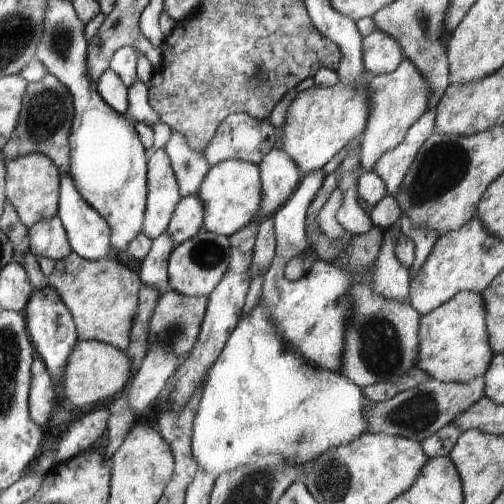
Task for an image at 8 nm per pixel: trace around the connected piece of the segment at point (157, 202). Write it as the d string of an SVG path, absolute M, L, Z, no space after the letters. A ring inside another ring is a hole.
M167 148L157 150L149 160L149 189L144 234L156 240L170 230L183 199L177 171Z

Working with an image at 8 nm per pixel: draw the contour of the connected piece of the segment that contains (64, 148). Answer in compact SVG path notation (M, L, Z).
M49 74L38 83L31 83L28 94L25 98L25 108L23 110L20 124L14 136L2 153L5 161L20 160L30 154L44 154L53 158L58 168L64 174L71 172L72 160L70 160L70 136L72 136L72 124L76 118L76 108L74 108L74 95L70 88L62 82L61 78Z

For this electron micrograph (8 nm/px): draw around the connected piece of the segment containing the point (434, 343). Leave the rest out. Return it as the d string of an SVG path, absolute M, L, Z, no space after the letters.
M459 292L442 306L423 315L418 336L420 342L414 367L438 382L464 384L473 378L484 377L495 355L488 344L484 298L474 292Z

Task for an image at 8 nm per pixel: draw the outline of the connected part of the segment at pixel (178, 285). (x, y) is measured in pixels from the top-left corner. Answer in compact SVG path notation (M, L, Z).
M200 230L198 236L179 245L172 254L169 266L169 279L174 290L188 296L206 296L222 281L230 265L230 239L224 235L217 235Z

